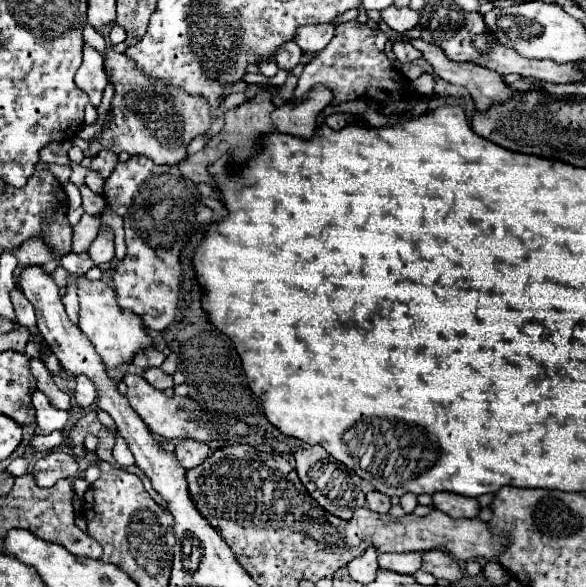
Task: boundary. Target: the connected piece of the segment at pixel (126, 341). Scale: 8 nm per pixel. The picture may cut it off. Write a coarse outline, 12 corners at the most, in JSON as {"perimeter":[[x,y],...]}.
{"perimeter":[[78,277],[78,327],[108,369],[152,345],[104,281]]}

